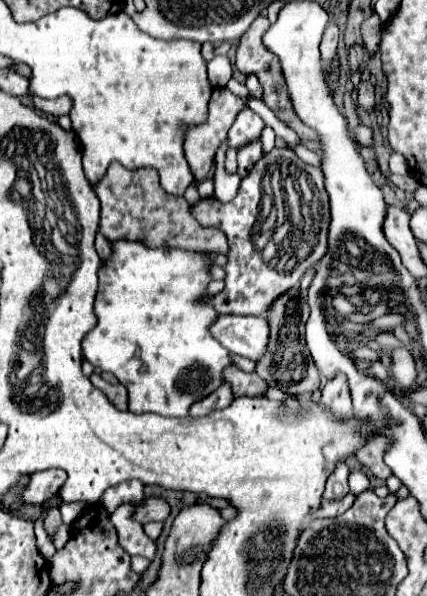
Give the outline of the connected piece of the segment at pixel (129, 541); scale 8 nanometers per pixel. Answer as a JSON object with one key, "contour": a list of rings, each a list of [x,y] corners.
{"contour":[[[122,504],[114,514],[110,514],[110,522],[118,532],[118,542],[130,556],[144,556],[152,560],[156,554],[156,544],[144,534],[142,526],[132,520],[132,514],[134,510],[130,504]]]}

